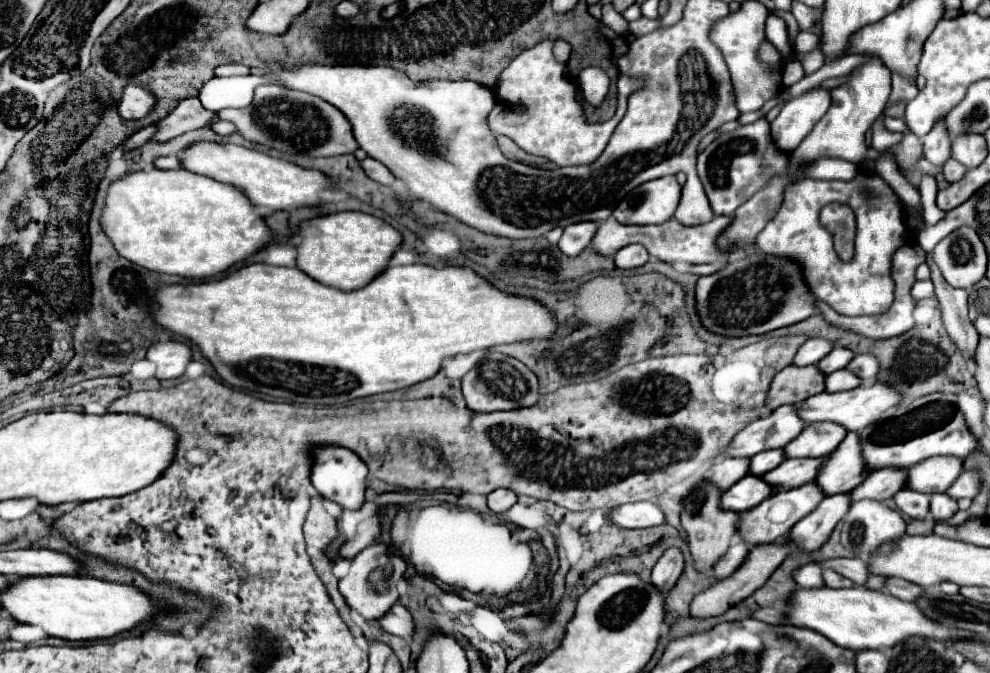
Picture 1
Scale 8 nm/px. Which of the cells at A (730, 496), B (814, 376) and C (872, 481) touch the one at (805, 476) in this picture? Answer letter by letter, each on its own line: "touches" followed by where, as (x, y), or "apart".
A: touches (768, 483)
B: apart
C: apart

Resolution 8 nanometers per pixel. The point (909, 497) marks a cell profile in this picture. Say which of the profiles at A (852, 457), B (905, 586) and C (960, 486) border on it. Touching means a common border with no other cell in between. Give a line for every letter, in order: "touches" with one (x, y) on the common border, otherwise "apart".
A: apart
B: apart
C: apart

